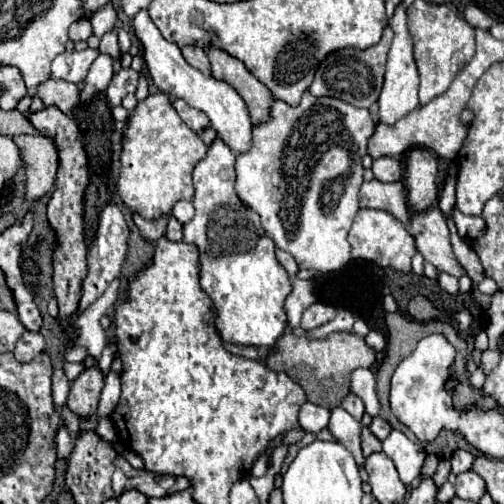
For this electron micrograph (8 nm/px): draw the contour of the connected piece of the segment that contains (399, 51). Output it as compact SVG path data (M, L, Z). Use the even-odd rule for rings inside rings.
M402 3L396 5L396 11L390 19L390 27L394 29L394 41L388 51L388 63L386 63L386 77L384 77L384 87L380 93L380 121L392 125L406 113L418 107L418 69L416 69L416 59L412 55L412 35L408 31L408 21L406 21L406 9Z

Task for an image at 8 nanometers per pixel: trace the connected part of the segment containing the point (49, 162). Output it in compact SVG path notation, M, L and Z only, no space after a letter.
M40 133L18 135L12 141L20 149L20 157L26 171L24 199L36 201L54 189L58 171L58 151L54 147L54 141Z

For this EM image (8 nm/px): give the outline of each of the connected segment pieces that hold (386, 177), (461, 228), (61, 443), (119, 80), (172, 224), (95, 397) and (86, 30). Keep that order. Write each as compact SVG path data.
M380 157L380 159L374 159L372 173L374 173L374 179L382 183L402 181L402 163L394 157Z
M454 209L452 217L454 217L458 235L460 235L462 239L466 239L466 241L474 241L474 239L480 237L480 235L484 233L484 229L486 229L486 225L484 225L484 221L482 221L480 216L466 217L466 215L462 214L458 209Z
M60 427L56 443L58 443L58 457L66 459L68 453L70 453L70 449L72 449L72 439L70 439L70 435L68 435L68 431L64 427Z
M120 69L120 71L112 77L112 81L110 81L108 89L106 89L106 97L108 97L110 107L120 105L120 101L122 101L124 95L136 91L136 87L138 87L138 77L140 77L140 73L134 71L134 69Z
M170 217L166 237L168 237L170 241L182 241L182 225L178 223L178 219L176 219L176 217Z
M98 367L86 369L70 385L68 407L78 417L94 417L98 413L98 401L100 401L102 387L104 387L104 373Z
M78 19L72 27L70 27L70 39L76 41L86 41L92 35L92 25L88 19Z

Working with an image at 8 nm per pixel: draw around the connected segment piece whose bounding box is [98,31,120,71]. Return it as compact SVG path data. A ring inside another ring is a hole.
M108 31L102 39L100 39L100 47L98 47L100 53L108 53L112 59L114 59L114 69L118 71L120 69L120 49L118 49L118 37L116 37L116 31Z

